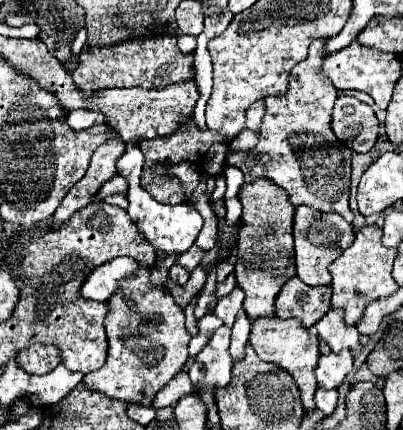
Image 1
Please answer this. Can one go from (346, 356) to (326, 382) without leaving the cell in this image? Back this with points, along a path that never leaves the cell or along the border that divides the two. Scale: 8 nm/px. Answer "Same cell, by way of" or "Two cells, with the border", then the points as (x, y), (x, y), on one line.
Same cell, by way of (340, 370)

